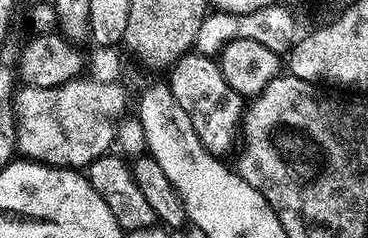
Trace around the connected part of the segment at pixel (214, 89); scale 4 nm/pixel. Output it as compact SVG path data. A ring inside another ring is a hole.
M189 51L170 66L166 83L172 88L174 99L186 115L190 115L190 123L194 123L194 131L198 139L215 157L227 158L227 153L238 145L238 130L242 125L242 109L236 104L242 101L240 93L226 83L219 64L203 53ZM228 105L232 105L228 109ZM236 145L236 146L235 146Z

